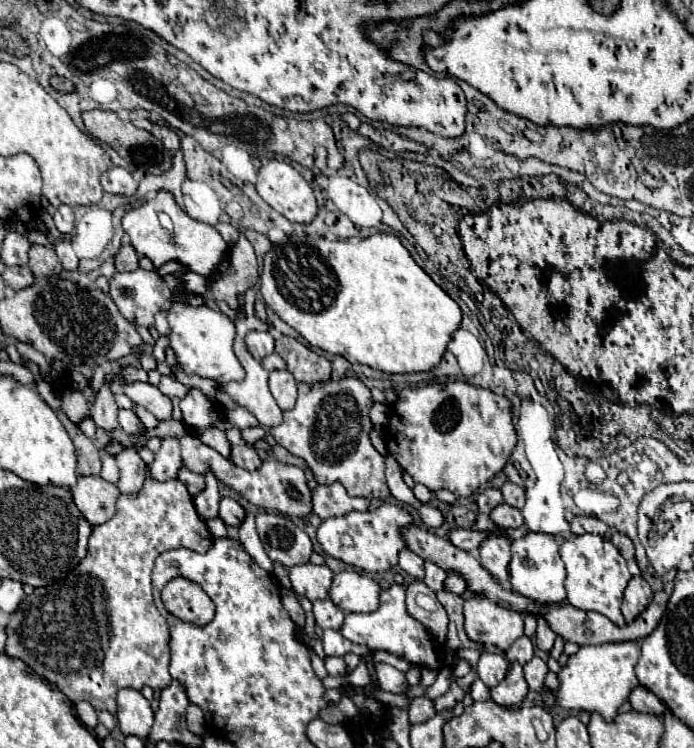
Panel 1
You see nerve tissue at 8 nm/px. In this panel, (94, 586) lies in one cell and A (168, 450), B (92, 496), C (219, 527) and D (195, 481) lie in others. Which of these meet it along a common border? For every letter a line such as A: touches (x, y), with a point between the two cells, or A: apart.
A: touches (157, 479)
B: touches (112, 514)
C: touches (209, 530)
D: touches (185, 486)

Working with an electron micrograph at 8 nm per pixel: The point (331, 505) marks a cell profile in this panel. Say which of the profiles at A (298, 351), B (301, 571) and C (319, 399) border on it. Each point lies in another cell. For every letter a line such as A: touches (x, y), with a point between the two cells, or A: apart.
A: apart
B: apart
C: touches (346, 490)

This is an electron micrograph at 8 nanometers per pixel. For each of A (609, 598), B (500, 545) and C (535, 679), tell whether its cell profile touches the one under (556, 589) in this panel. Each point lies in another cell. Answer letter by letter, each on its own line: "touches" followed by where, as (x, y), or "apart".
A: touches (565, 570)
B: touches (508, 564)
C: apart

